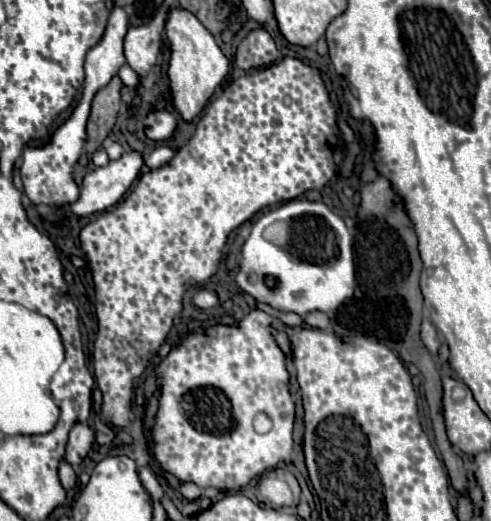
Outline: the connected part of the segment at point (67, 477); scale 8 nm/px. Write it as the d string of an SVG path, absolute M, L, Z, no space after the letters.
M63 460L63 462L61 462L59 465L58 475L65 490L70 490L76 486L78 477L73 468L71 468L71 466L69 466L65 460Z

